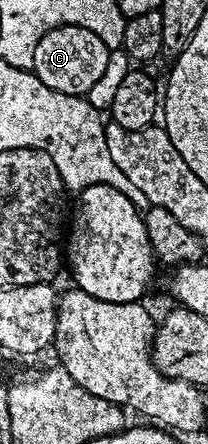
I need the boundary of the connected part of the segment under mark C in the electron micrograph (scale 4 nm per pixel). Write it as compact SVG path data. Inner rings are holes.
M75 25L56 27L35 45L31 70L39 77L39 81L43 81L43 85L47 85L47 89L85 97L105 75L105 55L107 48L95 33L91 33L91 29Z

